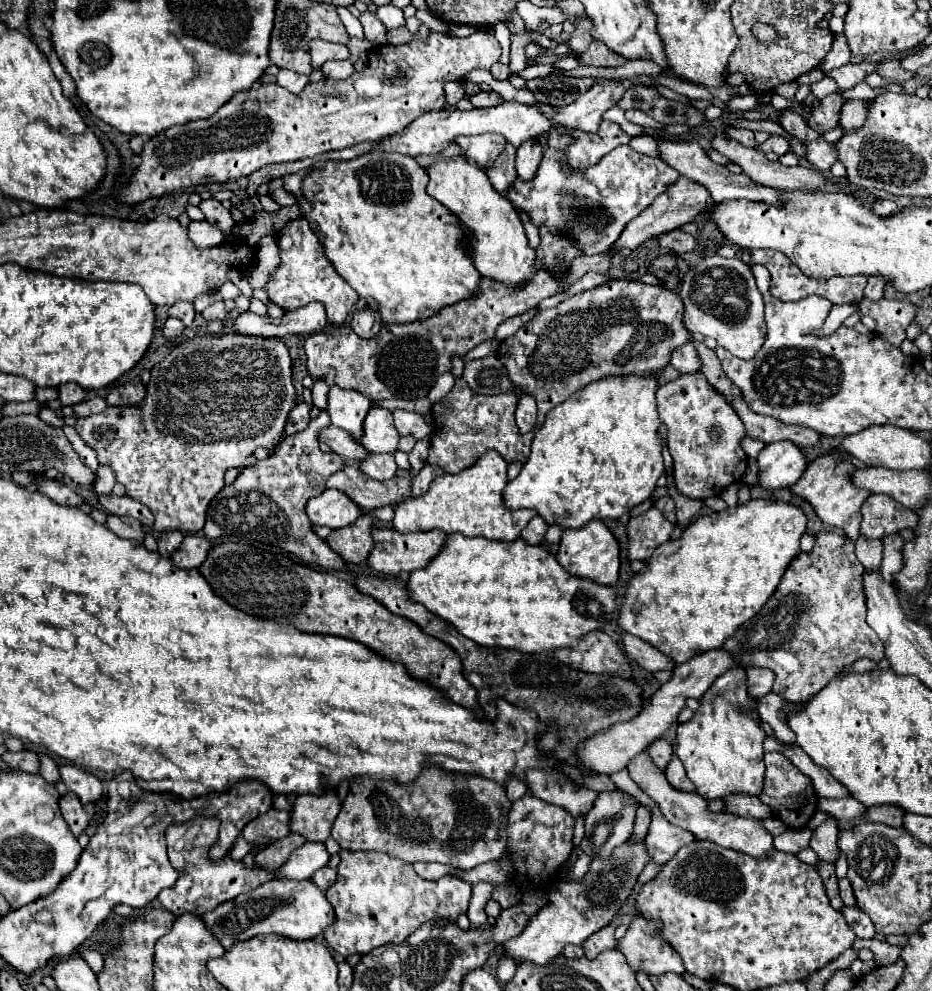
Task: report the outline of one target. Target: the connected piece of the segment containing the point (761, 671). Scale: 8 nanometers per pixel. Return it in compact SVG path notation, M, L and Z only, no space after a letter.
M747 668L747 688L749 694L755 698L761 698L771 692L771 686L775 682L773 670L767 668Z

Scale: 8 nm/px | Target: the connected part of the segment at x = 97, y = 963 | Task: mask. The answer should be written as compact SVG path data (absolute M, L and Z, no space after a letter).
M85 950L85 952L83 952L83 960L87 960L87 964L91 966L91 970L93 970L95 974L99 974L99 972L103 970L105 960L103 960L103 956L101 956L97 950Z

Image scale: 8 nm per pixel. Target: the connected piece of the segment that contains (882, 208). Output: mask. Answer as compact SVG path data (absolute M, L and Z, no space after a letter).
M883 198L883 200L875 202L875 214L879 214L879 218L887 218L887 216L897 214L897 212L899 212L897 204L893 200L889 200L889 198Z

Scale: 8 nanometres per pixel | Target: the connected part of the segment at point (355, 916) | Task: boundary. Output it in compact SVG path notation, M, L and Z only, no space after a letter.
M341 850L339 858L337 872L333 868L319 868L311 876L311 882L321 890L327 890L335 882L325 892L335 910L335 922L323 930L323 936L343 958L349 954L367 954L379 946L403 944L419 926L433 920L455 922L459 914L467 912L471 884L455 876L443 876L433 882L423 880L415 874L411 864L389 858L383 852Z

